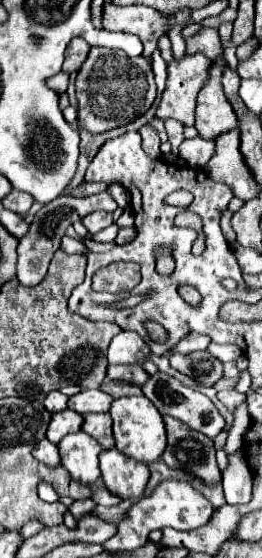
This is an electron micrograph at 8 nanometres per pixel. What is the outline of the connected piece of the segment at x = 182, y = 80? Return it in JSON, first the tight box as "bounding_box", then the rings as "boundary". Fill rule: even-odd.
{"bounding_box":[156,61,212,125],"boundary":[[[172,61],[168,65],[166,89],[162,93],[160,107],[156,111],[158,119],[178,119],[184,125],[194,125],[196,95],[206,81],[208,67],[212,61]]]}

